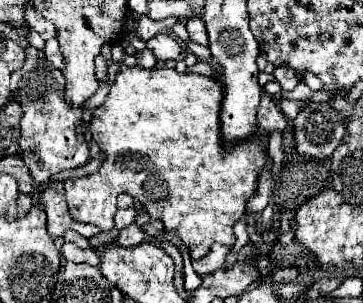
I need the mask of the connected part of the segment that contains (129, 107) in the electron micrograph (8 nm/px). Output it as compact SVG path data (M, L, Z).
M121 65L119 69L121 71L111 83L111 93L107 95L105 103L93 111L93 117L89 121L89 131L101 147L103 163L97 173L77 177L65 183L69 215L75 221L93 223L107 231L115 226L114 216L118 210L119 193L127 193L147 209L151 219L159 219L163 221L167 231L179 233L181 241L191 251L191 259L207 255L213 241L233 247L233 225L241 219L247 201L255 195L257 179L267 159L265 151L259 149L257 137L223 151L219 131L223 87L211 77L197 73L181 75L169 67L143 69L139 65Z

